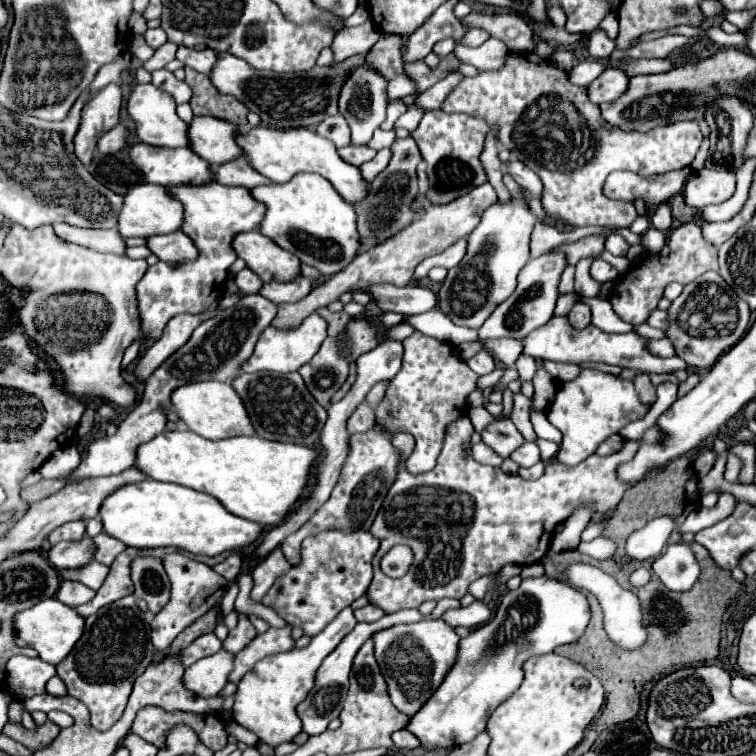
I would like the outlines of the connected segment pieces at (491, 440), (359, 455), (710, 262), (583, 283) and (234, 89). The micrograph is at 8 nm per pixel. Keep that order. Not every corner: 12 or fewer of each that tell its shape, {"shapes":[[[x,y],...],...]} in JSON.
{"shapes":[[[512,419],[492,423],[482,441],[502,459],[524,443]],[[378,425],[350,435],[330,499],[280,545],[300,563],[306,537],[370,529],[396,479],[398,451]],[[696,223],[672,229],[668,257],[646,255],[610,295],[622,321],[644,323],[664,287],[718,271]],[[594,259],[576,265],[574,291],[596,297],[600,283],[588,273]],[[218,53],[210,75],[266,127],[338,115],[354,55],[306,73],[266,73]]]}

